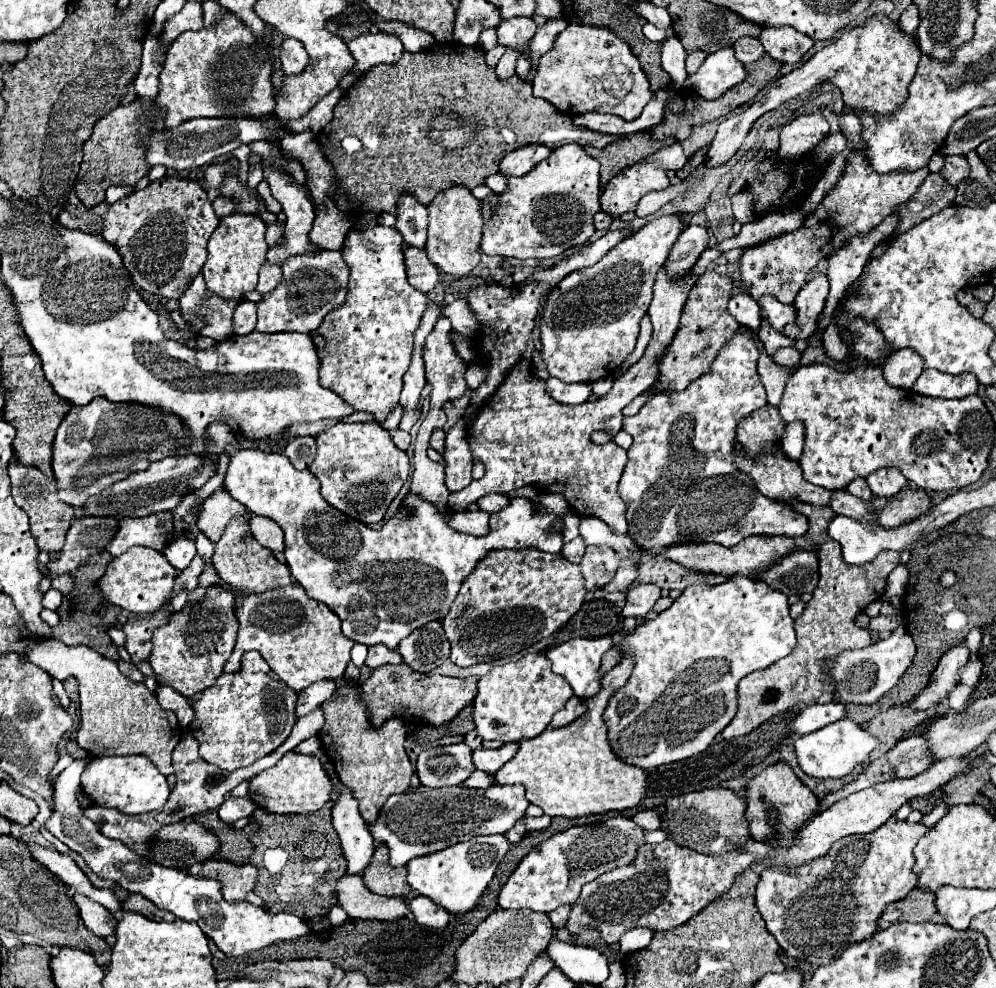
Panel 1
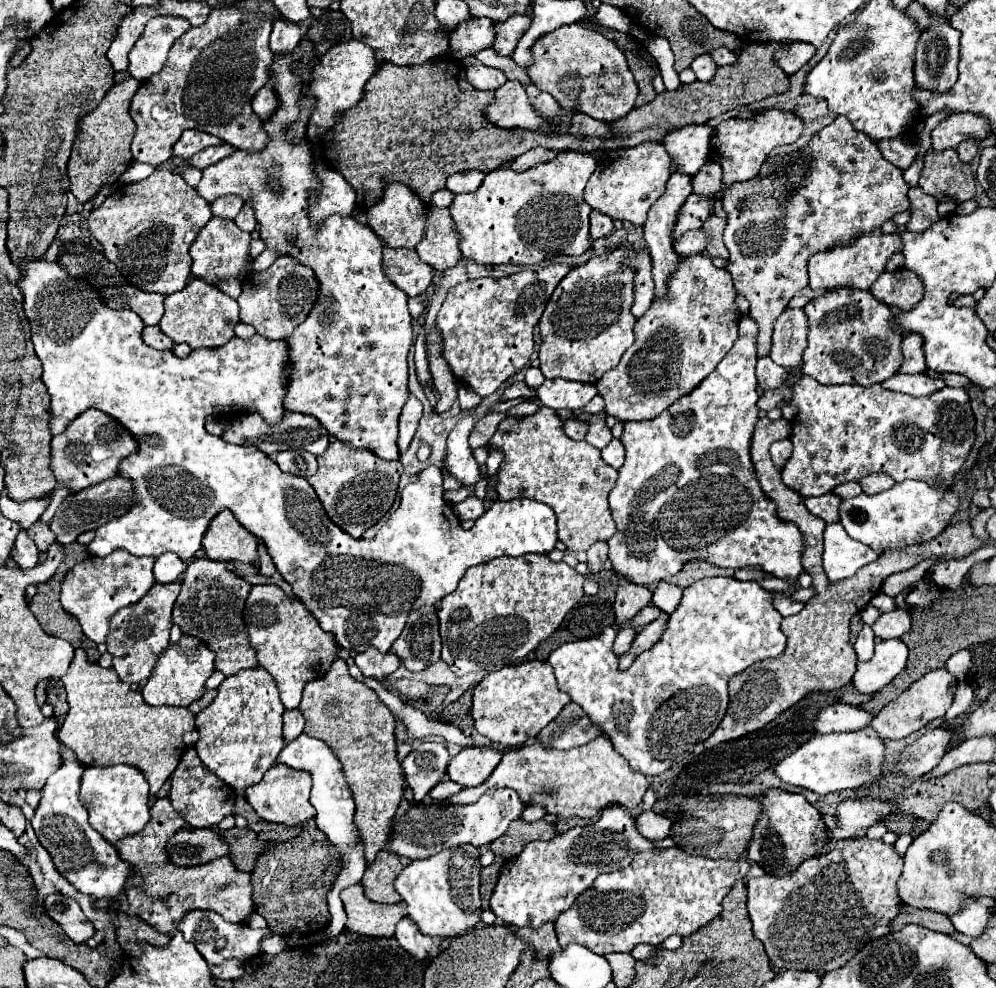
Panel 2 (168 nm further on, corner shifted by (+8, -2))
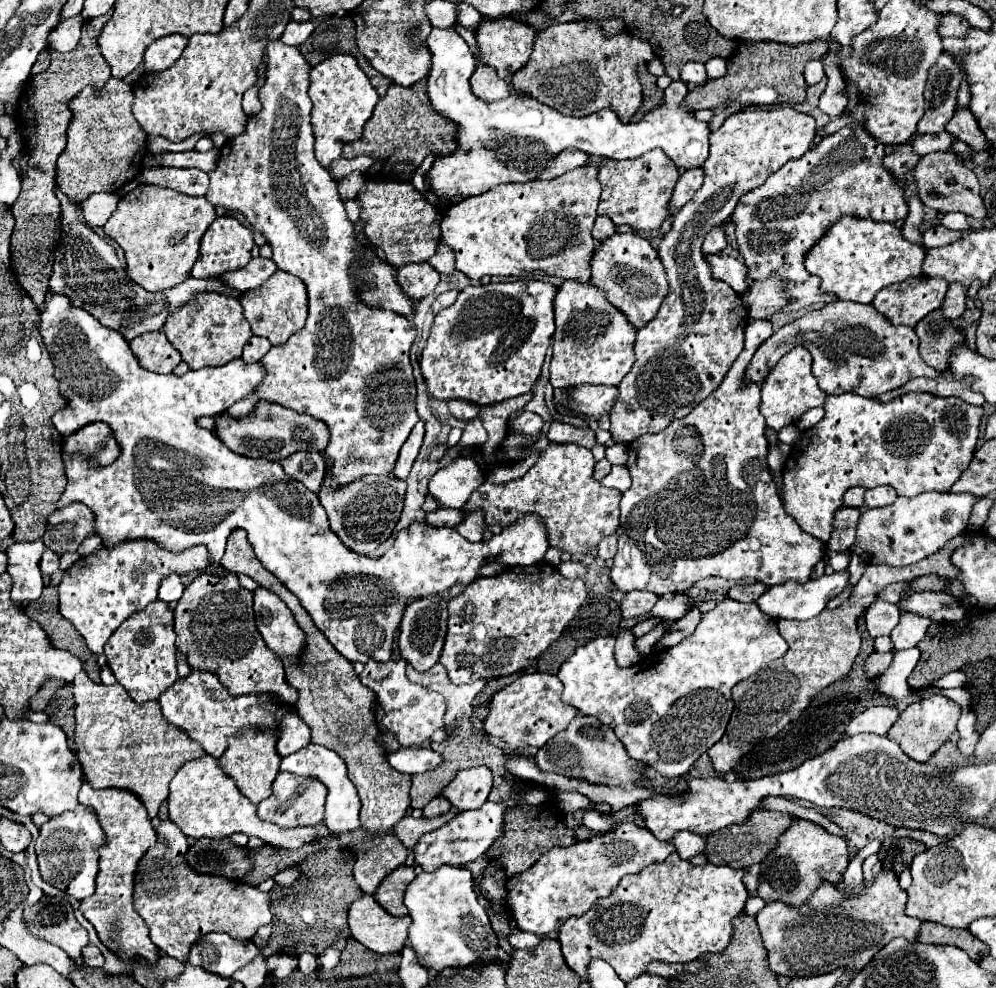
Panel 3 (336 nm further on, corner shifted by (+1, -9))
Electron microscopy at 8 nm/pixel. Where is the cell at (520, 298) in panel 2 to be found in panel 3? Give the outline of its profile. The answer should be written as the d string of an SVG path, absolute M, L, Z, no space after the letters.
M509 281L465 287L457 301L439 311L419 365L433 401L463 399L493 405L529 393L553 337L553 299L557 287L545 281Z

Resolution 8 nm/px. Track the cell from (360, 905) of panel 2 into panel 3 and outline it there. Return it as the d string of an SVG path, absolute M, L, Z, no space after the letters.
M363 895L349 907L351 937L379 955L401 951L407 943L409 925L411 917L389 915L373 895Z

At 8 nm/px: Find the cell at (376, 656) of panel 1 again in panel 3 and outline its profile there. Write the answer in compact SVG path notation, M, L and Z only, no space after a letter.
M391 659L387 663L369 661L365 665L365 671L359 677L361 677L361 683L375 693L377 707L381 709L381 719L379 719L381 725L387 731L395 733L403 747L425 743L431 739L431 735L437 729L445 727L445 721L443 721L443 715L447 711L445 697L441 693L425 689L423 685L411 683L405 675L405 659Z

